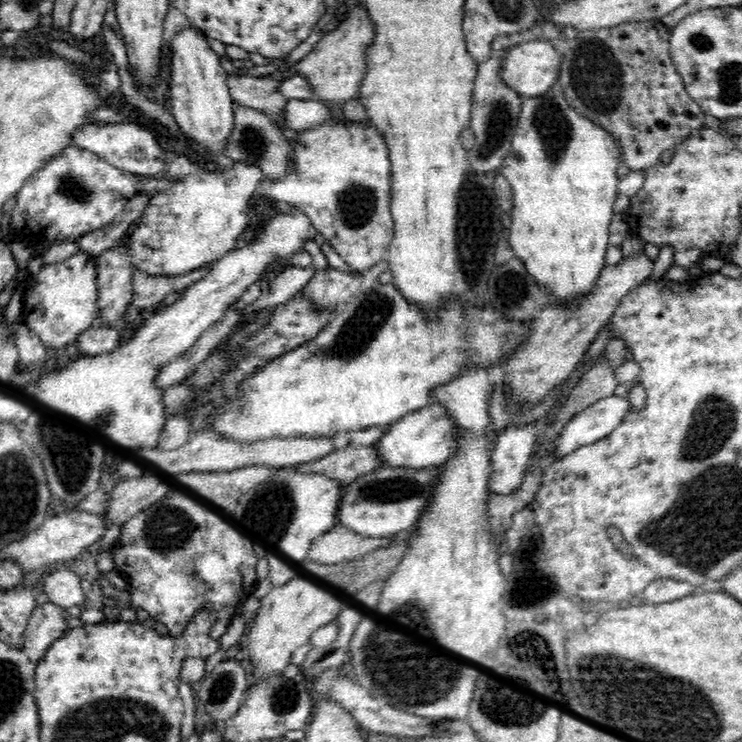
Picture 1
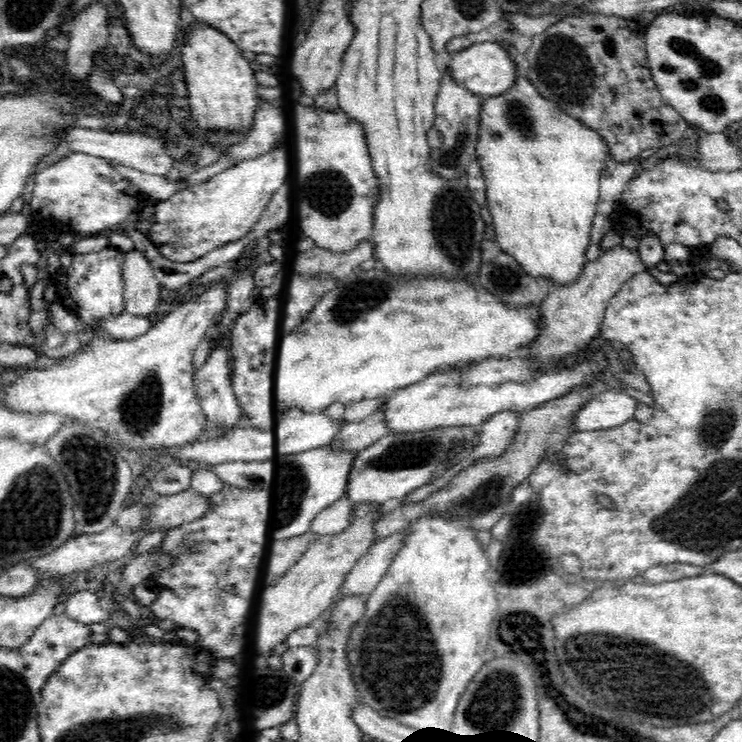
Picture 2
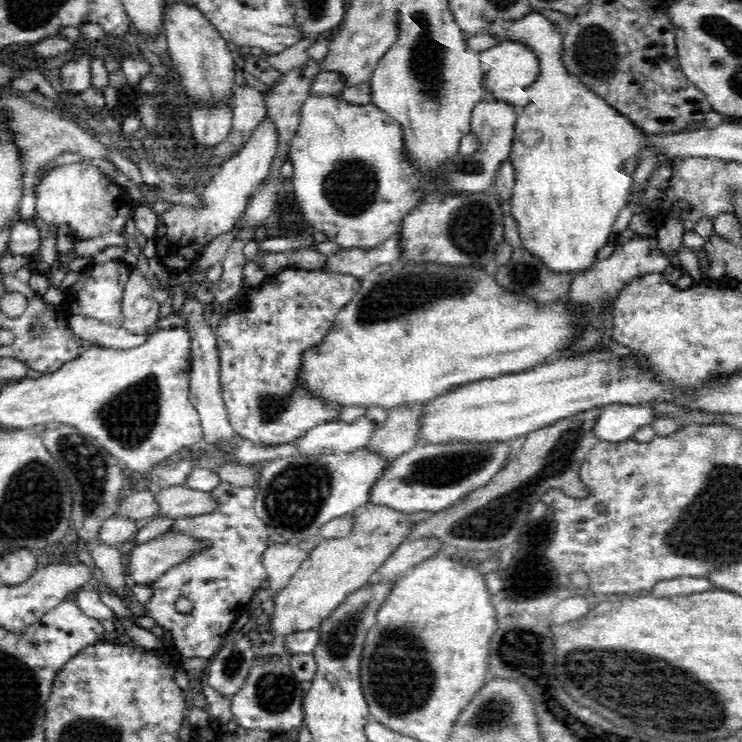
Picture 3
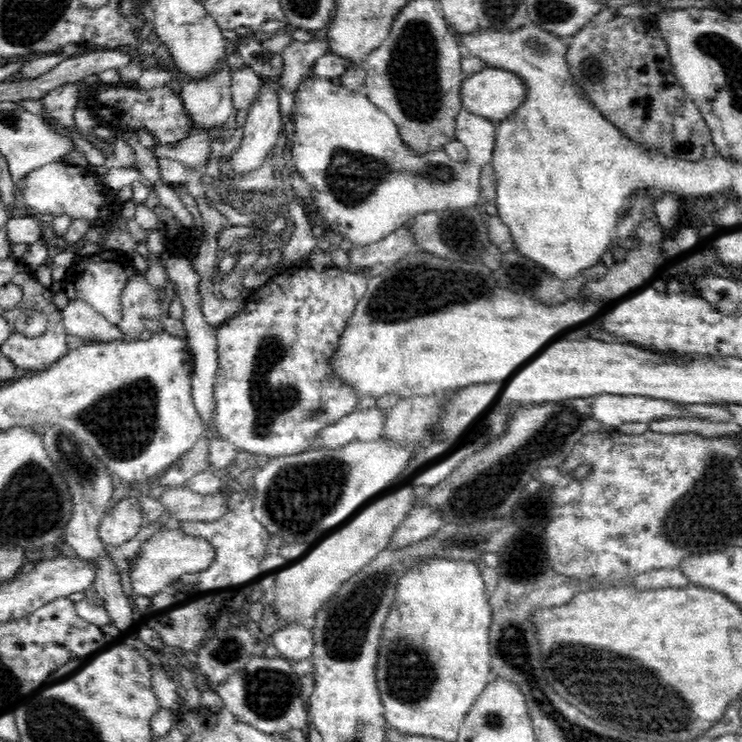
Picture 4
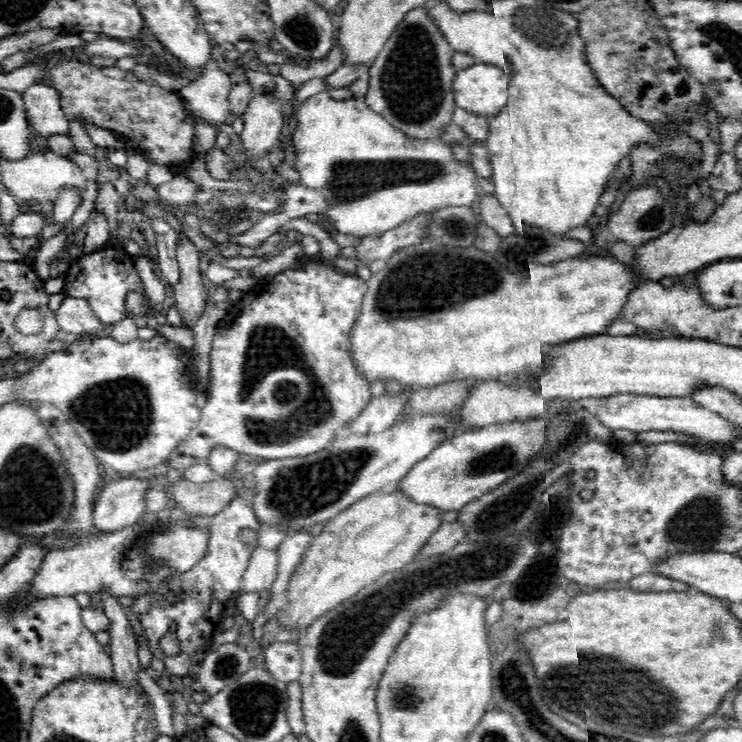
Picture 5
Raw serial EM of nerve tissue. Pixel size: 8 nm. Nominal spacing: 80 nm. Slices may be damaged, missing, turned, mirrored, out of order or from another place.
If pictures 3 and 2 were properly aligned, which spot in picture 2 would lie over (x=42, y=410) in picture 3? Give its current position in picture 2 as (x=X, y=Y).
(x=44, y=404)

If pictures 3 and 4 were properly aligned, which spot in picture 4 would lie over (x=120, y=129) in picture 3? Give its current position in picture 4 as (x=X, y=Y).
(x=117, y=134)

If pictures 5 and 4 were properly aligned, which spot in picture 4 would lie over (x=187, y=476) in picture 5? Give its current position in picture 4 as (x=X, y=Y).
(x=191, y=484)

